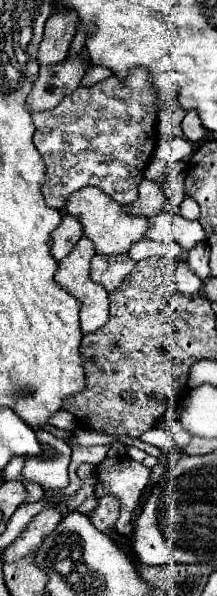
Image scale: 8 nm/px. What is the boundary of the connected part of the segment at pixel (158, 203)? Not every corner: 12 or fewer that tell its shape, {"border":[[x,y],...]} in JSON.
{"border":[[142,180],[128,214],[158,214],[167,202],[158,182]]}

